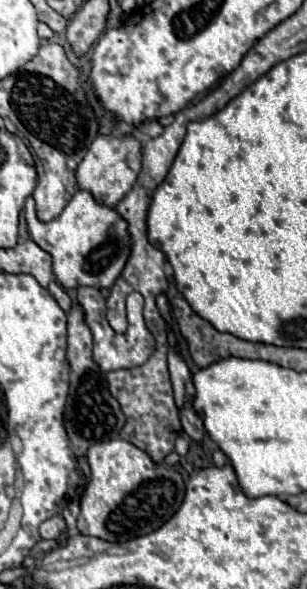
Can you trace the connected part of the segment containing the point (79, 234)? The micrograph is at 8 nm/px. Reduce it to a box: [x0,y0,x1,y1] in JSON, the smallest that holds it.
[25,190,132,288]

